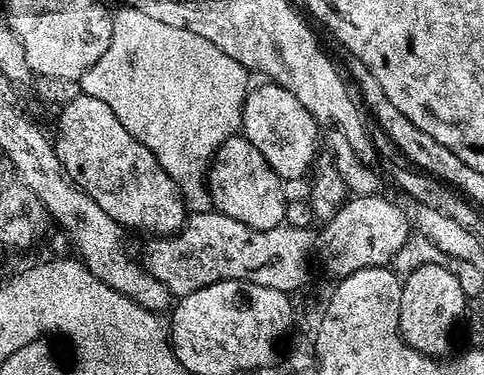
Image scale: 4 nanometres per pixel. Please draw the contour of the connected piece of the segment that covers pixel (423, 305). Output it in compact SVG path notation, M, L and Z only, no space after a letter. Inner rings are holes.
M445 263L422 265L419 269L404 276L401 285L401 304L399 321L401 338L419 353L434 357L445 357L450 354L449 346L453 343L453 330L465 311L467 300L463 289L459 289L456 270Z

